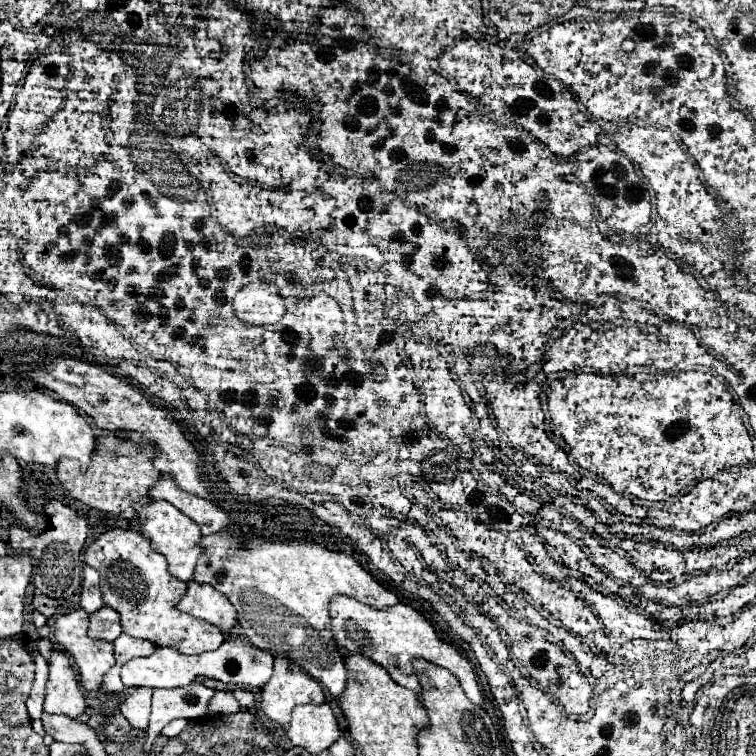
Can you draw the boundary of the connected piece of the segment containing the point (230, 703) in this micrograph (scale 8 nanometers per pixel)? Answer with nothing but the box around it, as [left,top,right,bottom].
[208,692,240,714]

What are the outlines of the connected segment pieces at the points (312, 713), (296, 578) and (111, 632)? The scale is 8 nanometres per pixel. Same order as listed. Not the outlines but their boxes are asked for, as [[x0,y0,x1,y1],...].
[[286,704,342,754],[196,532,400,698],[88,606,122,640]]

